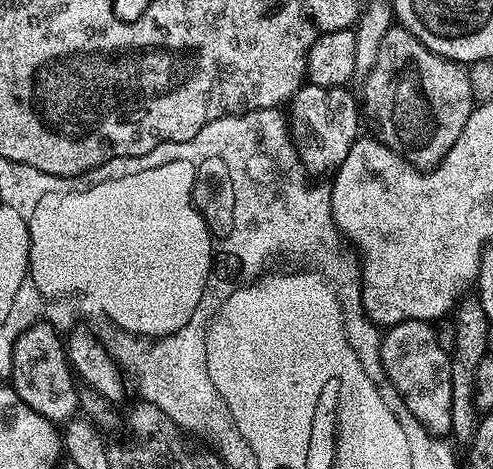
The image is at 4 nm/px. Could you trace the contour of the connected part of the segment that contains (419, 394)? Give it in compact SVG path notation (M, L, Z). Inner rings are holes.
M402 321L390 326L379 342L379 361L405 407L432 437L446 438L453 423L451 358L437 343L434 328L426 321Z

